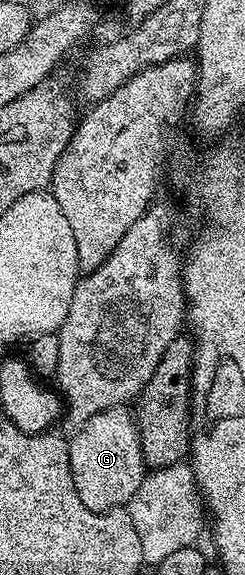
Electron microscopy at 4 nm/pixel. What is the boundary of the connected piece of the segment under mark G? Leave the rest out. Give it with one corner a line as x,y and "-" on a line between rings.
114,406
105,412
97,412
97,416
85,420
85,424
74,433
69,438
69,464
81,504
93,512
126,507
149,470
143,463
139,429
132,411

